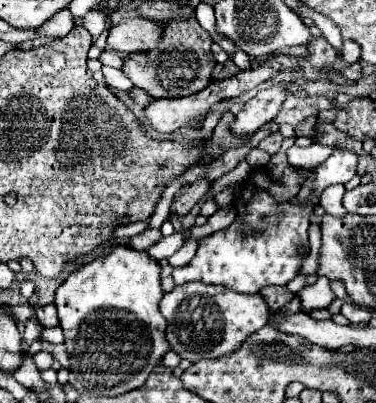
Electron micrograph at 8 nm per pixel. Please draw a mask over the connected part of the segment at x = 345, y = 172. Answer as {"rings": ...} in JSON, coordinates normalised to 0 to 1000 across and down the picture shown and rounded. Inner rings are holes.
{"rings":[[[888,370],[888,380],[835,419],[761,414],[745,449],[718,444],[713,424],[702,449],[686,449],[681,434],[665,434],[654,459],[638,474],[638,489],[622,499],[628,543],[612,563],[574,573],[553,588],[537,588],[521,618],[516,643],[484,663],[463,667],[457,687],[468,707],[505,697],[532,697],[548,707],[596,707],[633,727],[691,727],[713,707],[761,707],[771,702],[814,643],[798,628],[798,613],[819,618],[819,563],[824,533],[840,509],[814,509],[819,494],[846,504],[856,474],[883,454],[926,454],[947,434],[952,390],[936,375]],[[670,563],[670,583],[649,583],[649,568]]]}

